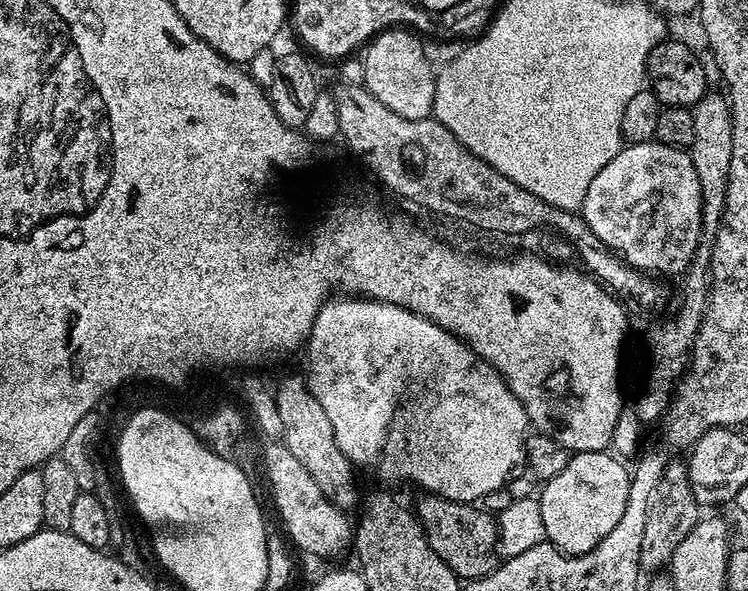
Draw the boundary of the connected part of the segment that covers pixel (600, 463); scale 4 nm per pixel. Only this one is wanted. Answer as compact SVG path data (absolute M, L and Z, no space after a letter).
M580 450L575 454L569 455L565 469L556 477L543 481L542 487L538 492L540 509L542 510L542 526L547 543L556 547L559 552L565 552L568 556L586 554L618 526L622 514L628 505L628 486L630 475L620 464L611 451L608 450Z

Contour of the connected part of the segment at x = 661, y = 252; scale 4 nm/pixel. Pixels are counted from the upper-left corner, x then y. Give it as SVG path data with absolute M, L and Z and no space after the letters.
M644 139L641 144L629 143L590 182L583 196L581 216L594 234L611 252L615 252L625 264L639 272L659 274L669 278L683 273L700 241L702 222L702 190L698 186L698 173L694 170L691 155L685 149Z

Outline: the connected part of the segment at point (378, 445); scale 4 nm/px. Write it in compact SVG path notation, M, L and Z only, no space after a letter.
M337 298L325 299L318 310L318 318L314 320L311 334L306 341L308 348L308 389L318 398L322 410L330 417L330 426L334 426L334 438L338 438L338 446L342 446L342 454L357 469L365 468L373 472L380 480L409 480L417 484L425 493L440 495L444 499L458 503L471 504L478 502L486 494L505 487L514 470L525 463L524 448L530 435L528 415L522 402L513 394L510 386L471 346L450 334L442 326L438 326L425 316L414 314L409 308L390 304L386 300L369 300L367 298Z

